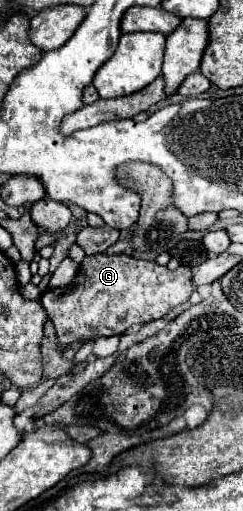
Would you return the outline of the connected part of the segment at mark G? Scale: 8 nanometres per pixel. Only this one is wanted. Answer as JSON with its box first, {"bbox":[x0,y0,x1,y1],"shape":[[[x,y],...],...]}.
{"bbox":[41,254,193,348],"shape":[[[95,254],[85,256],[69,286],[49,288],[41,296],[41,304],[55,326],[57,344],[65,348],[101,336],[121,336],[135,324],[163,318],[175,306],[187,302],[193,292],[191,276],[189,266],[171,272],[167,266],[127,254]]]}

